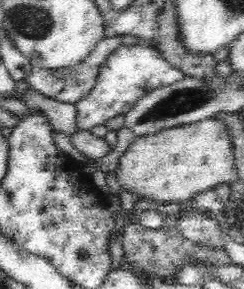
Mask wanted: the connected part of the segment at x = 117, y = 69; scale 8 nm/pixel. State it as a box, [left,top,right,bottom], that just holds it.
[77,42,185,131]

